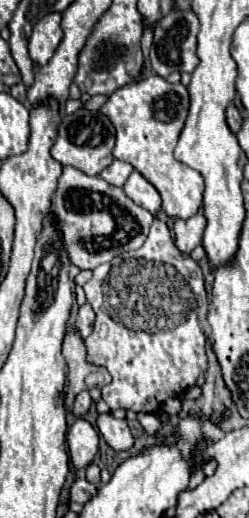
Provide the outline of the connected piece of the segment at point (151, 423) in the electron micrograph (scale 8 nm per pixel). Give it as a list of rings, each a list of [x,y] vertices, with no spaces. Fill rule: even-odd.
[[[139,412],[139,414],[137,414],[137,420],[139,420],[141,426],[147,430],[147,434],[159,434],[159,430],[161,430],[161,420],[159,420],[155,414]]]

